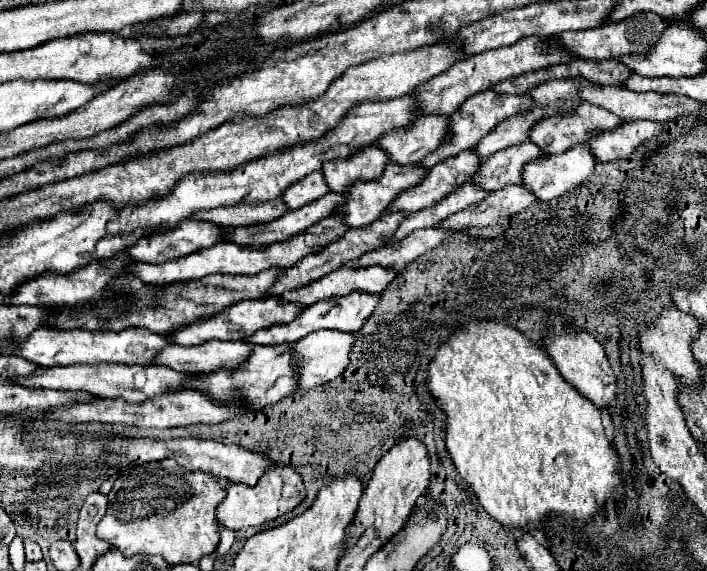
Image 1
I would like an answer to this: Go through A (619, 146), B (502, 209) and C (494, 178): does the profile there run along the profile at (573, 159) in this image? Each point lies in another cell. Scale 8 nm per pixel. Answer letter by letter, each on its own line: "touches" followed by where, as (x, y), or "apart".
A: touches (593, 153)
B: touches (530, 190)
C: touches (527, 163)

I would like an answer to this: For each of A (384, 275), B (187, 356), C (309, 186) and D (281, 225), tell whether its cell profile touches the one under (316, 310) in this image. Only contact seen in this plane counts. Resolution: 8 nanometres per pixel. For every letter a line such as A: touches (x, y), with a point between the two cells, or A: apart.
A: touches (344, 295)
B: touches (250, 342)
C: apart
D: apart

